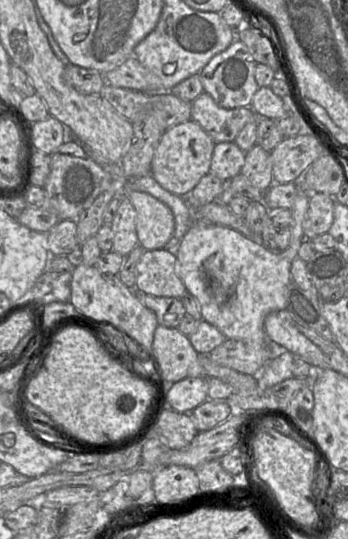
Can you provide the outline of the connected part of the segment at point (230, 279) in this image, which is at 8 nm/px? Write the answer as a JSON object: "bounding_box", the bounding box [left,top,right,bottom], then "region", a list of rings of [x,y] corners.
{"bounding_box":[176,189,310,345],"region":[[[300,189],[291,208],[292,236],[288,248],[272,252],[262,243],[255,243],[238,231],[211,223],[192,223],[178,245],[176,258],[179,276],[189,292],[199,303],[201,320],[216,327],[226,339],[236,339],[249,345],[269,345],[264,331],[265,318],[272,312],[285,310],[288,304],[290,268],[297,258],[298,250],[304,239],[304,221],[309,206],[310,194]]]}

